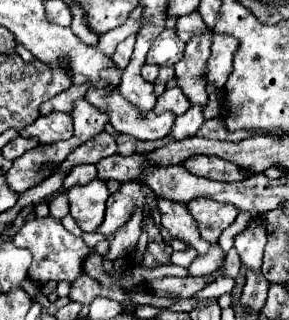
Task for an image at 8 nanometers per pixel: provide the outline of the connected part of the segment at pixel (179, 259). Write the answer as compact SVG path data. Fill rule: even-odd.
M188 248L188 250L184 250L184 252L173 251L170 257L170 263L172 265L188 268L194 258L196 258L196 252L194 252L194 250L190 250L190 248ZM190 252L192 252L192 254L190 254Z

